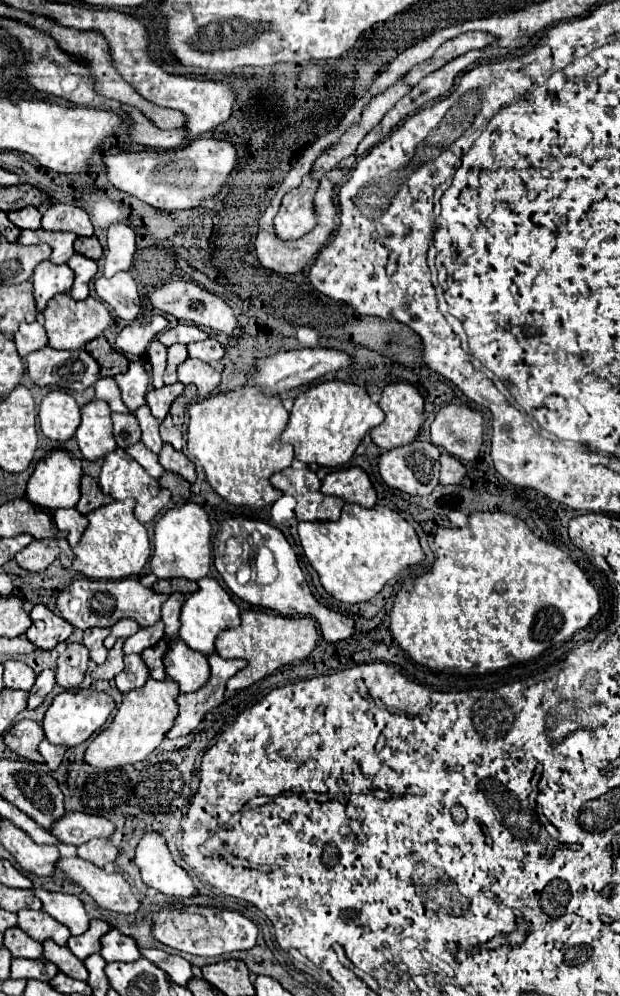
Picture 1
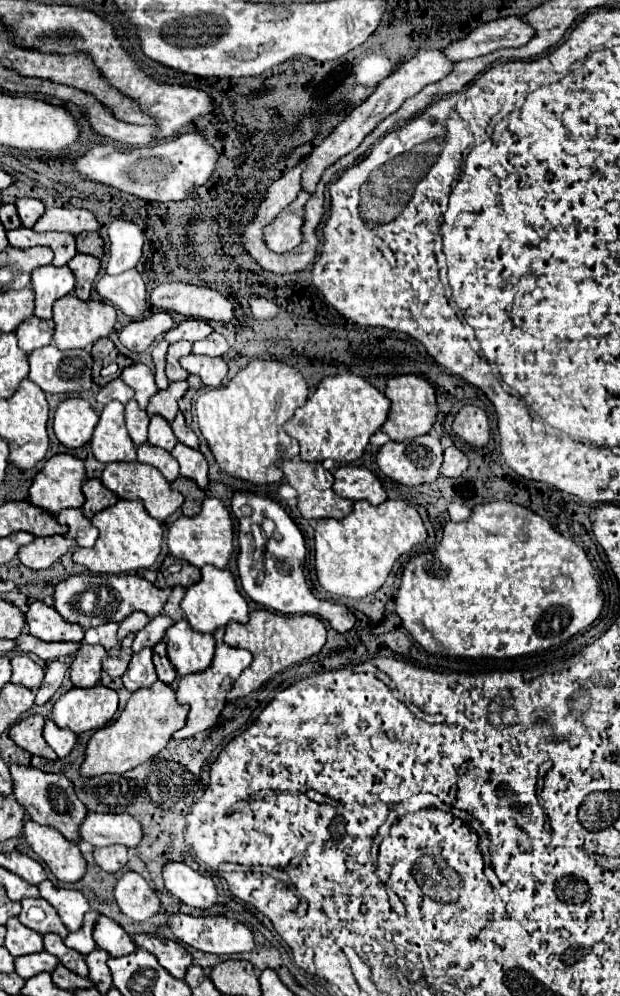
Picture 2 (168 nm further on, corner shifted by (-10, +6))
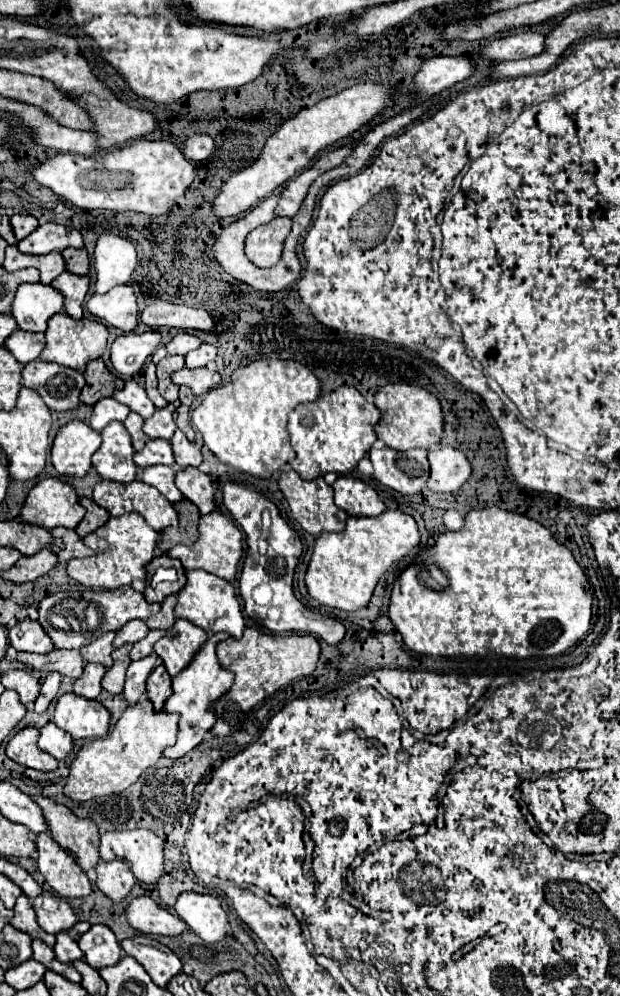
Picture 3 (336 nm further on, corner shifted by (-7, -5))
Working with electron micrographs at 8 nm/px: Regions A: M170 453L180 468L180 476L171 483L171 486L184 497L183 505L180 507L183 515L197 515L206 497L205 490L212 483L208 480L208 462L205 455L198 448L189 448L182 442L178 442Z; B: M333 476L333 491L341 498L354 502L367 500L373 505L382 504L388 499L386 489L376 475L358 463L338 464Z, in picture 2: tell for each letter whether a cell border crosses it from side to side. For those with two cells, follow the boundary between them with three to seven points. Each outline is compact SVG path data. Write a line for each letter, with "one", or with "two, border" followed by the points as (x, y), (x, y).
A: two, border (180, 476), (189, 477), (204, 491)
B: one

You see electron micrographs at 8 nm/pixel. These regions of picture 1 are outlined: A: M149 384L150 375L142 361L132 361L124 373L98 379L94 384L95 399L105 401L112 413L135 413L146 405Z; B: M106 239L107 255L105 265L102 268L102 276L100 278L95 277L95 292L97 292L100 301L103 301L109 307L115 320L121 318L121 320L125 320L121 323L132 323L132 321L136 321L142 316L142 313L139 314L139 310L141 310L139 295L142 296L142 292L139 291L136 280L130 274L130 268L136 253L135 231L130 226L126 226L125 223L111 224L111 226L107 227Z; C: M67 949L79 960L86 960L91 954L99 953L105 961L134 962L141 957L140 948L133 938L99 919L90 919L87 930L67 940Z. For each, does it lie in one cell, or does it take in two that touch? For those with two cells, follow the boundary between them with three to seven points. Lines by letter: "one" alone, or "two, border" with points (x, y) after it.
A: two, border (114, 377), (113, 379), (121, 394), (123, 404), (130, 412)
B: two, border (129, 271), (118, 271), (111, 277), (102, 276)
C: two, border (112, 928), (98, 939), (99, 952)

